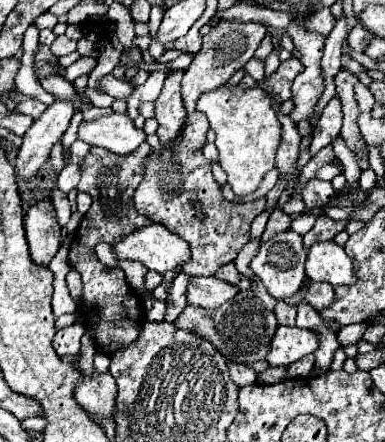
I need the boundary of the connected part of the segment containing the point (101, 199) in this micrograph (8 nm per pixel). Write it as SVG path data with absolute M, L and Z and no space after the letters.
M143 143L133 153L121 157L101 147L91 147L89 155L79 165L81 181L77 185L77 191L89 193L93 197L93 205L81 219L81 225L73 237L73 245L69 247L69 265L83 279L83 313L99 315L99 323L95 327L95 343L99 345L99 351L107 355L121 347L127 347L129 343L133 343L133 339L139 337L139 329L143 325L143 305L127 285L124 272L120 268L108 267L97 259L95 245L99 241L113 243L113 239L117 241L121 239L121 235L129 235L133 229L151 223L133 207L133 193L143 179L139 165L147 159L149 151L151 147Z

